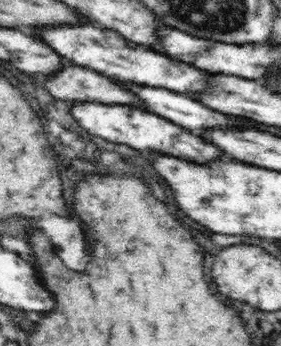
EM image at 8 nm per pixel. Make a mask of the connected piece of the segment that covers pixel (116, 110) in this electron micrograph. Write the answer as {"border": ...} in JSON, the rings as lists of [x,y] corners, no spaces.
{"border":[[[74,101],[70,112],[81,128],[87,130],[89,134],[95,134],[99,138],[105,138],[105,140],[111,140],[111,142],[117,142],[117,144],[127,144],[135,150],[161,152],[161,154],[169,154],[169,156],[183,158],[183,160],[189,160],[189,162],[197,162],[197,164],[215,160],[217,156],[223,158],[221,150],[217,150],[213,144],[201,140],[193,132],[183,130],[181,126],[155,116],[155,113],[143,112],[143,110],[131,107],[131,105]]]}

